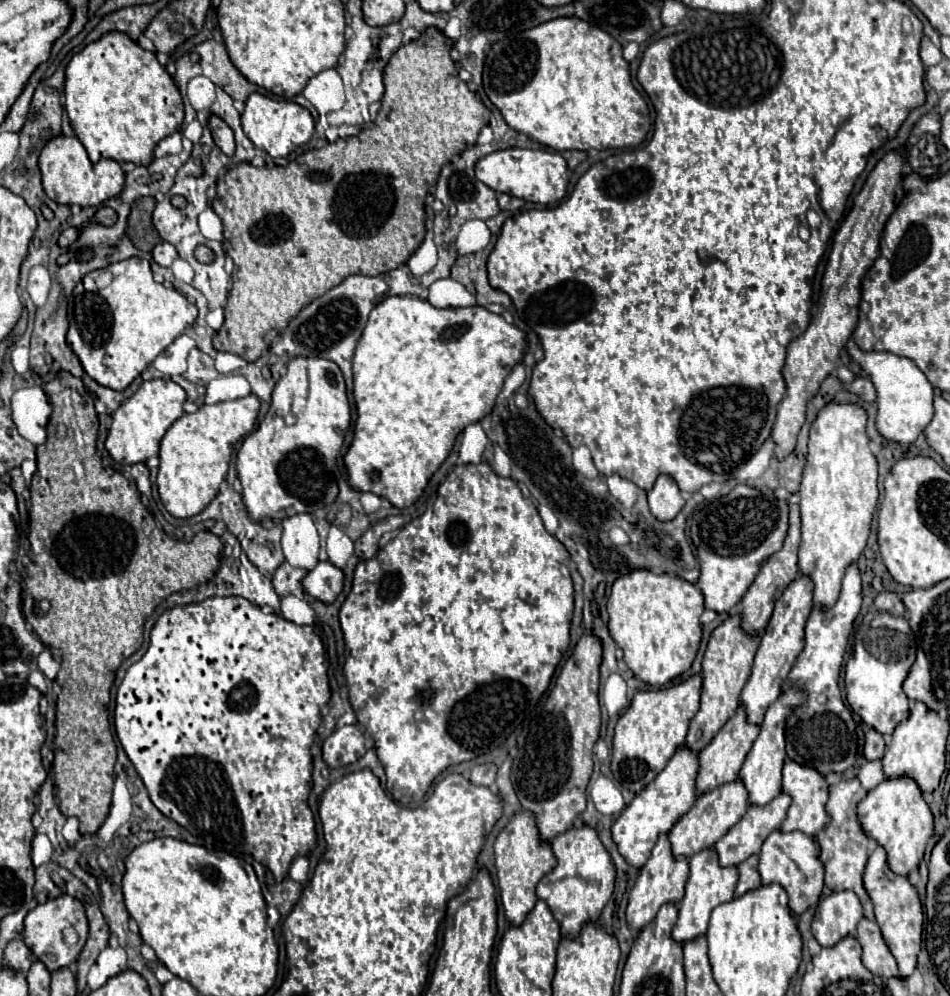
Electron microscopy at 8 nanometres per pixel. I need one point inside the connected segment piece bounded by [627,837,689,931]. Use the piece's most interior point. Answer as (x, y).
(661, 880)

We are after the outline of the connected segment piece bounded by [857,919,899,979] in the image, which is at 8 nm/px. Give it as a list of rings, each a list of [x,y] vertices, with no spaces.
[[[861,919],[859,927],[857,927],[857,941],[863,947],[863,965],[877,977],[889,979],[889,977],[897,977],[897,963],[889,951],[889,947],[883,941],[881,929],[875,921],[869,919]]]

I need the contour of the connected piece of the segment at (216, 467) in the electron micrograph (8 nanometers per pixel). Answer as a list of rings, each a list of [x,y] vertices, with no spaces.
[[[251,393],[235,401],[201,405],[197,413],[183,415],[169,427],[161,441],[157,485],[161,501],[173,517],[193,517],[215,499],[219,485],[227,477],[233,449],[253,431],[259,407],[261,401]]]

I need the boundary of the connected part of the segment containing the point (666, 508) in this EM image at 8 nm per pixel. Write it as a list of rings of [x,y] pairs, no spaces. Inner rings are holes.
[[[659,475],[653,489],[647,493],[649,509],[659,521],[671,521],[685,505],[681,491],[673,477]]]

